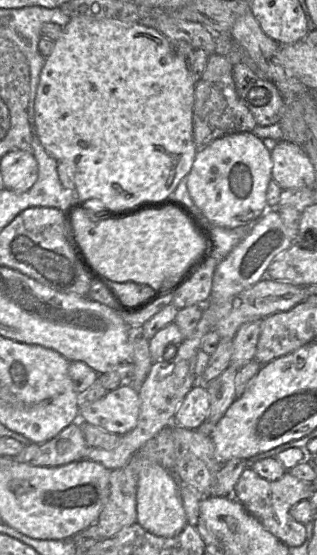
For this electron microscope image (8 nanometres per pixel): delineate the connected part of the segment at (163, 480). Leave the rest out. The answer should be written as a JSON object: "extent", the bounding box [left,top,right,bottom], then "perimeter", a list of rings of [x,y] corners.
{"extent":[136,464,187,537],"perimeter":[[[159,464],[141,470],[136,493],[137,523],[149,533],[159,537],[173,537],[187,525],[177,477]]]}

